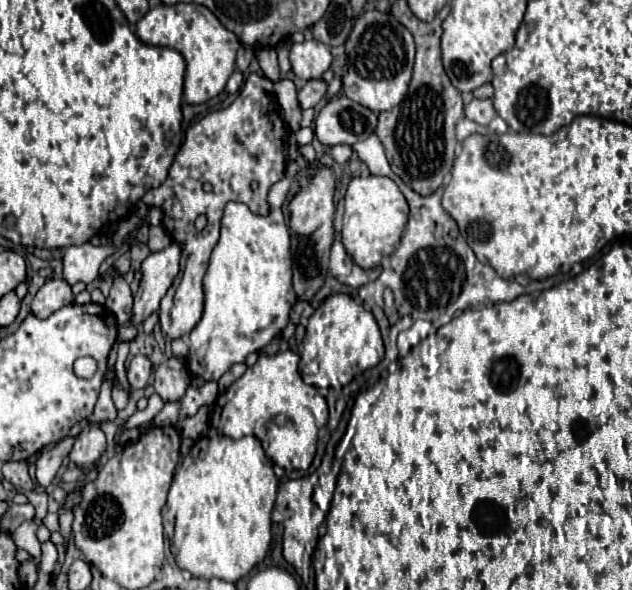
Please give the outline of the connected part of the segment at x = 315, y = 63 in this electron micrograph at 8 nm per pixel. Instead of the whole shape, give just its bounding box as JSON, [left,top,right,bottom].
[290,39,332,81]

